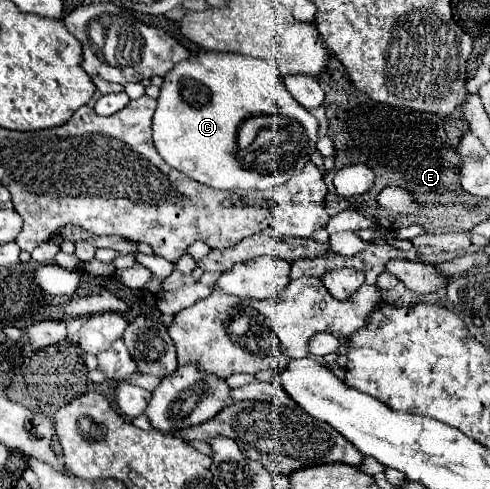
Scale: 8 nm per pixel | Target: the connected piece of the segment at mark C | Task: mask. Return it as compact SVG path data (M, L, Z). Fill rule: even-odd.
M203 52L203 54L197 54L197 56L191 56L187 58L185 62L179 62L173 70L169 70L165 76L163 76L163 86L161 86L161 92L159 92L159 98L157 98L157 110L155 110L155 116L153 116L153 142L155 142L155 148L157 152L161 154L161 158L177 168L181 174L205 184L205 186L211 186L211 188L217 188L217 190L239 190L239 188L249 188L249 190L269 190L269 188L275 188L283 182L287 182L291 176L299 174L303 170L303 166L309 162L309 156L315 152L315 142L317 142L317 120L311 112L303 110L301 104L297 104L293 100L293 96L289 96L289 92L285 90L285 84L281 80L281 76L277 74L277 70L273 66L269 66L265 60L261 58L251 58L251 56L237 56L237 54L225 54L225 52ZM249 120L255 120L255 128L257 128L257 134L253 138L253 142L249 144Z

